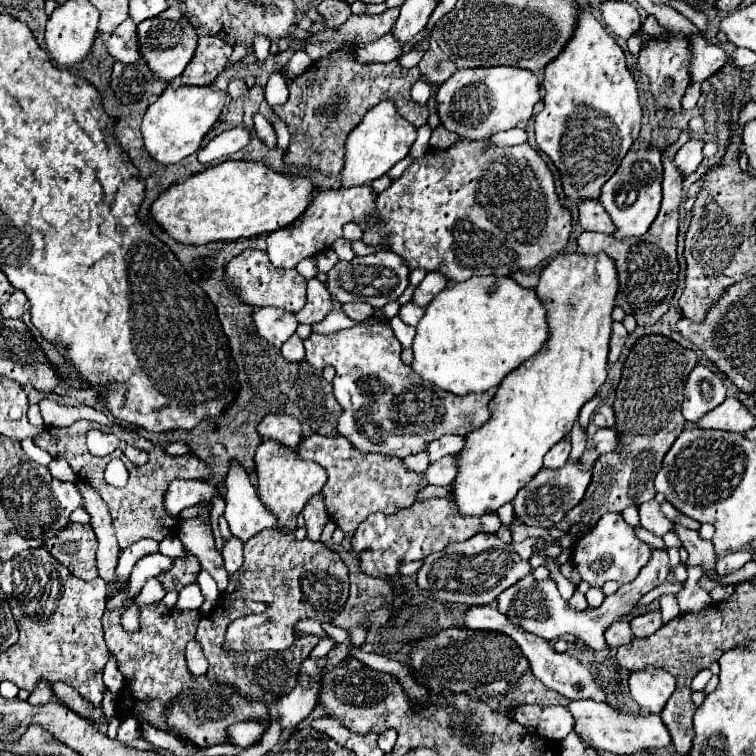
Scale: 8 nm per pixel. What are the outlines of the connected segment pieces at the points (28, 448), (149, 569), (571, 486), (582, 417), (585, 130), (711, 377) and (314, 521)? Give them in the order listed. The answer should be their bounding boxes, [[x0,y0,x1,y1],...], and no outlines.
[[21,438,53,466],[107,553,173,611],[515,449,599,529],[579,395,599,427],[535,7,643,201],[683,365,725,425],[301,493,329,541]]

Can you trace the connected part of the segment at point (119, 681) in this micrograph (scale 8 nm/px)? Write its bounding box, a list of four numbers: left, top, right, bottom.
[103,654,125,696]

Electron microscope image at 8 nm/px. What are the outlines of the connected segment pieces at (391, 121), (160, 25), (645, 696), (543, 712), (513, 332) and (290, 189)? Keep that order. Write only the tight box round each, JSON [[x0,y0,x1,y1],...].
[[341,101,417,187],[139,7,199,81],[628,667,675,713],[511,705,573,741],[411,277,549,395],[151,161,315,245]]

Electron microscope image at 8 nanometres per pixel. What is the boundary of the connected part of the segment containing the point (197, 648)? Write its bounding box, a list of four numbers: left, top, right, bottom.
[185,641,209,677]

